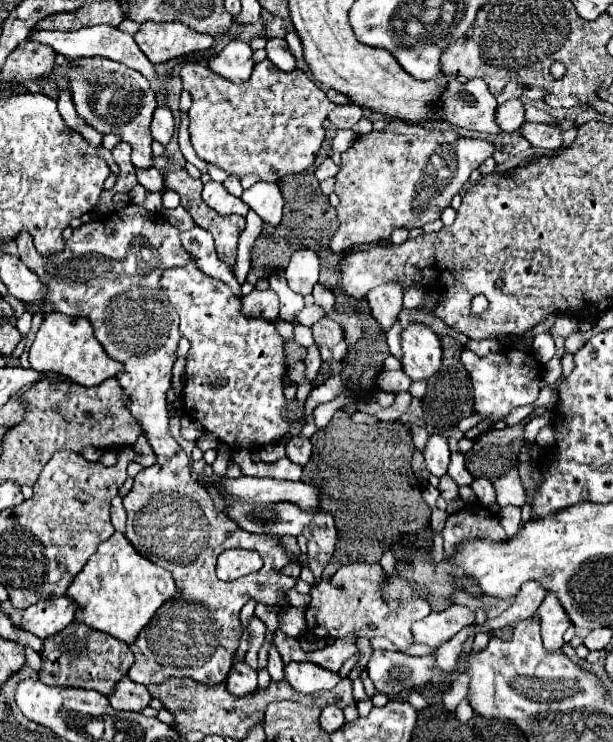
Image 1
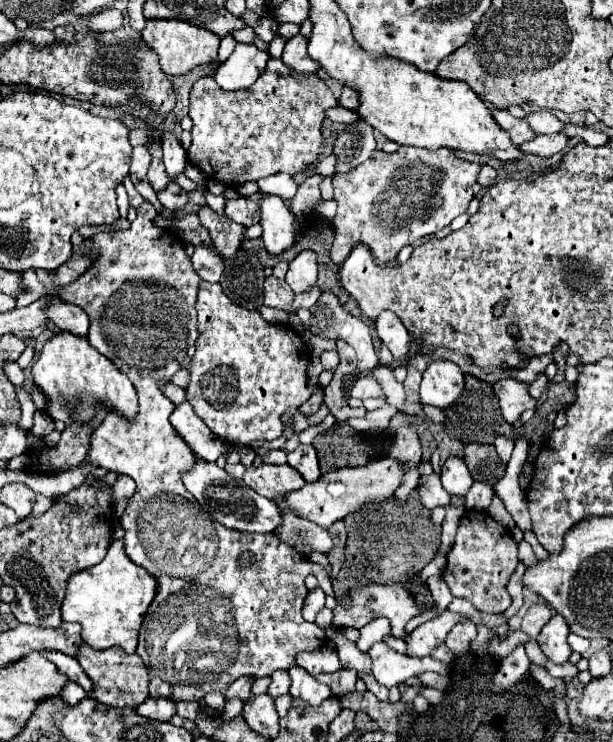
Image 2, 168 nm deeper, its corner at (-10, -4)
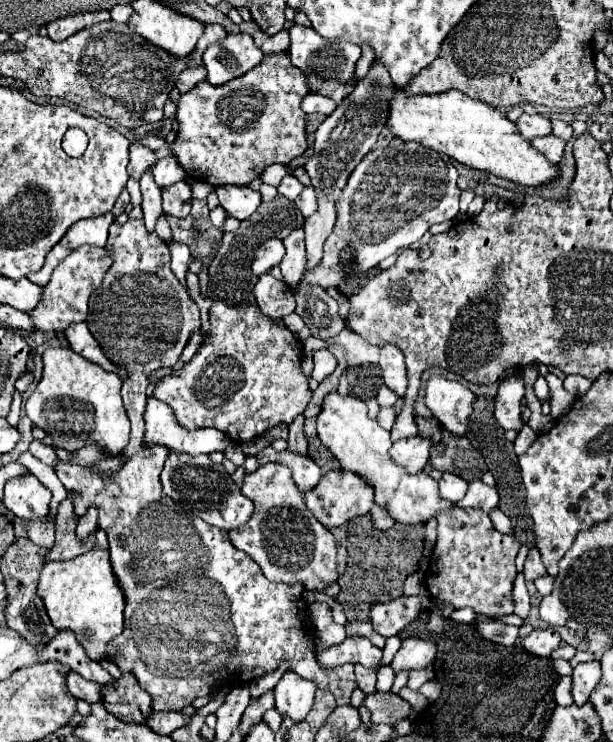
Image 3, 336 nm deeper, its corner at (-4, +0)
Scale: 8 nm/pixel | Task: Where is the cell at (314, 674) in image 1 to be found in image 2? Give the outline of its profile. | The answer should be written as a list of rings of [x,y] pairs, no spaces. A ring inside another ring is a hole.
[[[294,665],[288,669],[292,685],[290,685],[290,695],[302,699],[308,705],[320,705],[324,699],[332,697],[332,691],[328,685],[316,681],[312,675],[308,675],[302,667]]]

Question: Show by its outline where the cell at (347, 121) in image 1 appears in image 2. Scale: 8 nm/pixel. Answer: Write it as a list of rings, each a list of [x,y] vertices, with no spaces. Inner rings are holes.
[[[342,105],[330,107],[330,109],[326,111],[326,117],[328,117],[328,119],[332,119],[332,121],[336,121],[336,123],[344,123],[344,125],[354,123],[354,121],[358,121],[358,119],[360,119],[360,115],[358,115],[358,113],[350,111],[350,109],[342,107]]]

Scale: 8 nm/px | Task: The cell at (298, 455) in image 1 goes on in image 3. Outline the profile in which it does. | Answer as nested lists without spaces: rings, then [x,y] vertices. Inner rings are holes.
[[[268,447],[268,449],[257,453],[255,457],[258,457],[260,465],[276,462],[290,467],[290,471],[294,475],[294,481],[296,481],[300,491],[310,491],[312,487],[316,487],[316,483],[322,477],[320,467],[308,455],[302,455],[302,453],[294,453],[294,451],[288,451],[288,449],[276,451],[276,449]]]

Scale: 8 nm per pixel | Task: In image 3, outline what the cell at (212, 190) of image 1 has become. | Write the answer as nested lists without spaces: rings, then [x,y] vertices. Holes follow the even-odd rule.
[[[224,185],[224,187],[216,187],[216,193],[226,213],[230,217],[236,217],[238,221],[246,221],[260,205],[260,193],[252,191],[250,187]]]

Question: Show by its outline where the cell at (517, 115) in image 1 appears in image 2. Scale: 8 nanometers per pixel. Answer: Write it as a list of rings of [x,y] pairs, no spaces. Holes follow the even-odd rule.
[[[534,111],[534,113],[528,113],[526,121],[530,123],[530,127],[536,131],[536,133],[560,133],[564,131],[564,123],[554,117],[550,111]]]

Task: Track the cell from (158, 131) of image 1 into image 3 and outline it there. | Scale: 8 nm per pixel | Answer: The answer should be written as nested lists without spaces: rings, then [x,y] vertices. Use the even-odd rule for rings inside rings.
[[[168,155],[164,159],[160,159],[154,169],[154,181],[160,185],[160,187],[168,187],[172,183],[178,183],[178,181],[184,181],[186,179],[186,173],[184,169],[180,167],[178,159],[174,159],[174,155]]]

